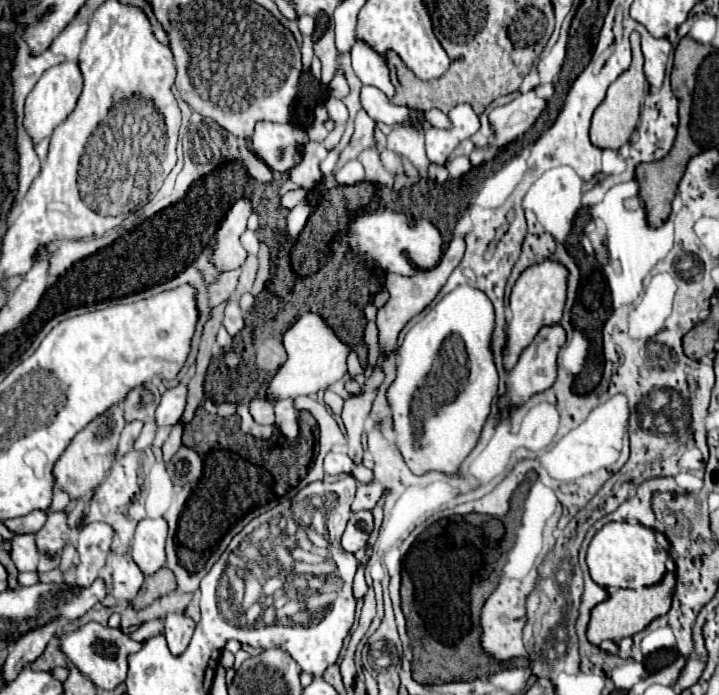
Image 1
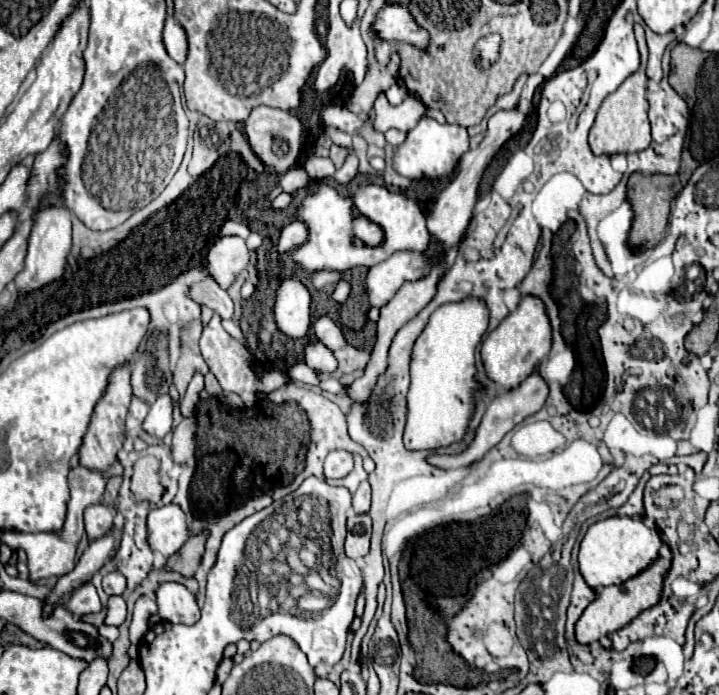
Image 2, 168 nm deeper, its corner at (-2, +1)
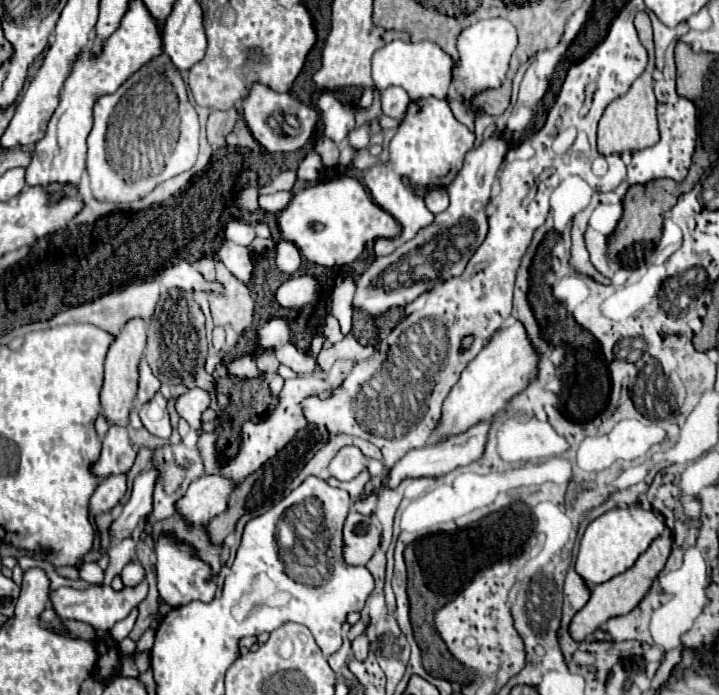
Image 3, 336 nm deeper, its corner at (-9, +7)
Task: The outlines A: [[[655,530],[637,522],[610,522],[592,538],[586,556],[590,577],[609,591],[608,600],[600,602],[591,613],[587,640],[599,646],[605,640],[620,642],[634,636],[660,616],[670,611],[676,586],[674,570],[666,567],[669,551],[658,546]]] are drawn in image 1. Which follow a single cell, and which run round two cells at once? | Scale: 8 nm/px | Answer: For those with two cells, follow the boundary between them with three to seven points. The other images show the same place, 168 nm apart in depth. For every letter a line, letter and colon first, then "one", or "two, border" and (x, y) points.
A: two, border (669, 569), (657, 583), (652, 585), (635, 589), (617, 588), (610, 592)

